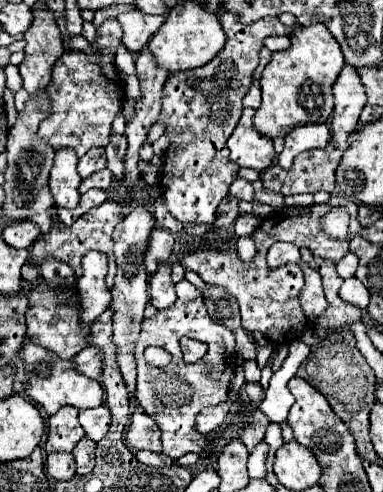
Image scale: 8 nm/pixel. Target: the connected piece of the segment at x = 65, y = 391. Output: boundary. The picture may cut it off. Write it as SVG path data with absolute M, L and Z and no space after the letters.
M25 341L25 345L17 353L25 363L25 373L29 375L29 387L27 397L35 403L39 403L49 415L57 413L63 405L73 405L77 409L91 409L97 405L103 405L103 387L99 381L93 381L85 375L81 375L75 369L73 359L59 359L57 353L51 349L45 349L33 341Z

